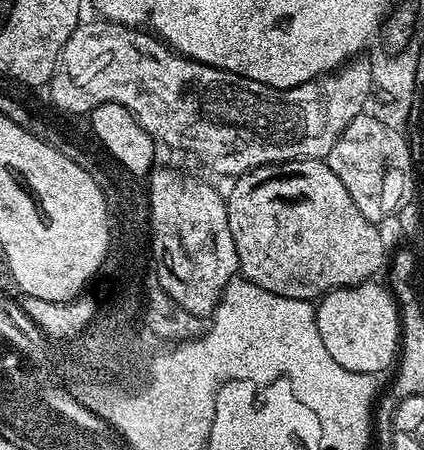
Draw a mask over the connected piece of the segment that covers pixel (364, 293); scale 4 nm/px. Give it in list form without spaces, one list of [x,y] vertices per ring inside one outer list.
[[[377,280],[322,294],[316,303],[315,313],[323,348],[331,352],[331,360],[335,360],[335,364],[343,364],[343,368],[356,374],[381,376],[389,365],[392,367],[398,361],[401,340],[399,306],[393,303],[388,288],[380,286]]]

